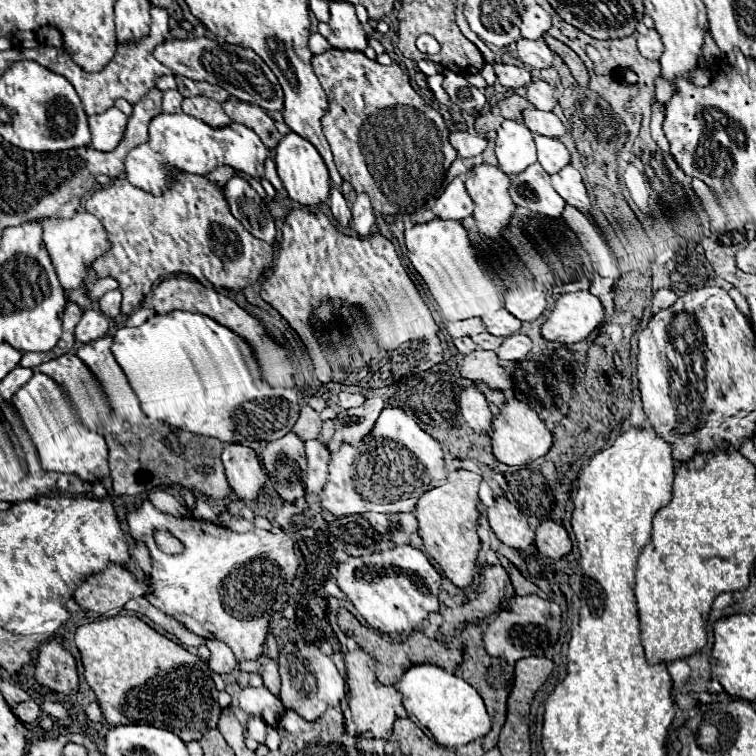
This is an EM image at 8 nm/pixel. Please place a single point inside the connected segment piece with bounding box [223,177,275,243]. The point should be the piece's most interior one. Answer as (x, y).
(246, 206)

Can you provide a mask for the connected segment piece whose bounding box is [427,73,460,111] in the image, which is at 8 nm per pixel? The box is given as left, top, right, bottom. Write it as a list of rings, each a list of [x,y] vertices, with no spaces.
[[[437,73],[437,75],[431,75],[431,77],[427,77],[427,87],[429,87],[429,89],[431,89],[431,93],[435,95],[437,102],[455,111],[460,111],[459,107],[451,103],[450,99],[447,99],[447,95],[443,93],[443,87],[441,87],[441,83],[443,83],[443,73]]]

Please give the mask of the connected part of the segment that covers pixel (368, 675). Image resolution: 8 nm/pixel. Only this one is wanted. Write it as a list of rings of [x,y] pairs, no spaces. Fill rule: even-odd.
[[[355,649],[345,655],[349,709],[344,711],[345,728],[350,735],[363,735],[375,739],[389,739],[393,733],[393,723],[397,719],[395,709],[401,705],[401,693],[395,687],[385,687],[375,677],[375,661],[363,651]]]

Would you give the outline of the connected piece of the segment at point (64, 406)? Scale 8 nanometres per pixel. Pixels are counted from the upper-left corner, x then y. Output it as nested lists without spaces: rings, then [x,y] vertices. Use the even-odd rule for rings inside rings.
[[[35,371],[33,377],[13,395],[13,405],[31,435],[41,465],[45,471],[57,471],[57,473],[75,473],[83,481],[95,483],[109,475],[109,449],[105,443],[105,437],[97,431],[89,431],[73,413],[73,407],[69,405],[69,399],[65,397],[65,391],[51,379],[45,377],[45,373]]]

